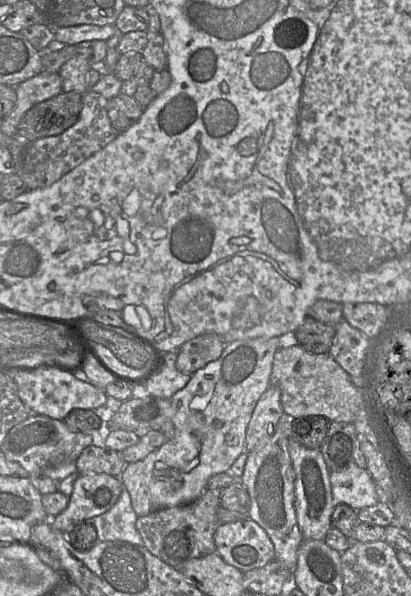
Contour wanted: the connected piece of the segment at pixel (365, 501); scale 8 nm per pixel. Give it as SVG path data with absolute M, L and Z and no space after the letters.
M348 465L341 471L331 471L329 474L334 507L338 504L346 504L358 511L365 507L374 506L379 502L378 488L367 469L357 465Z

